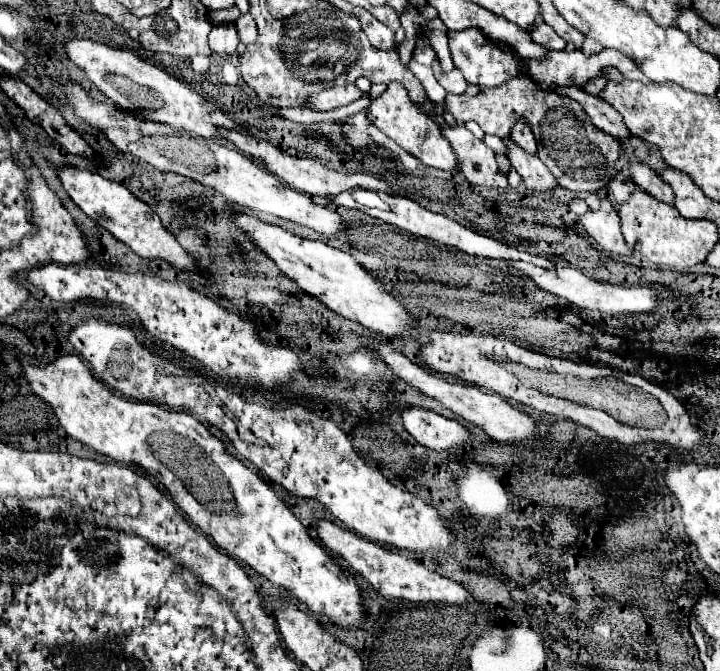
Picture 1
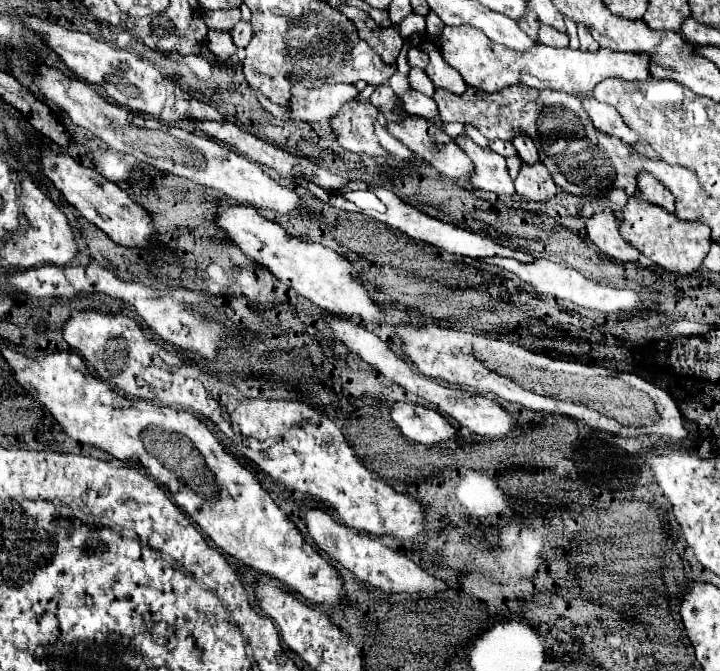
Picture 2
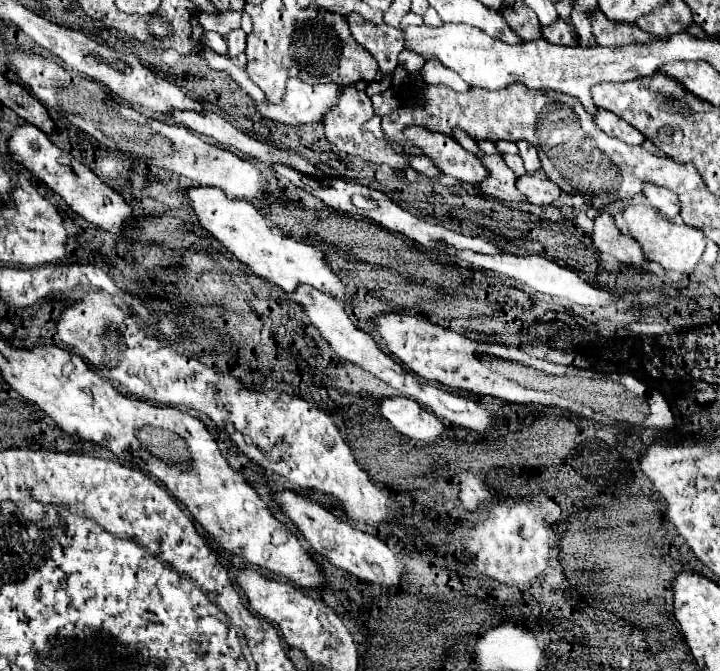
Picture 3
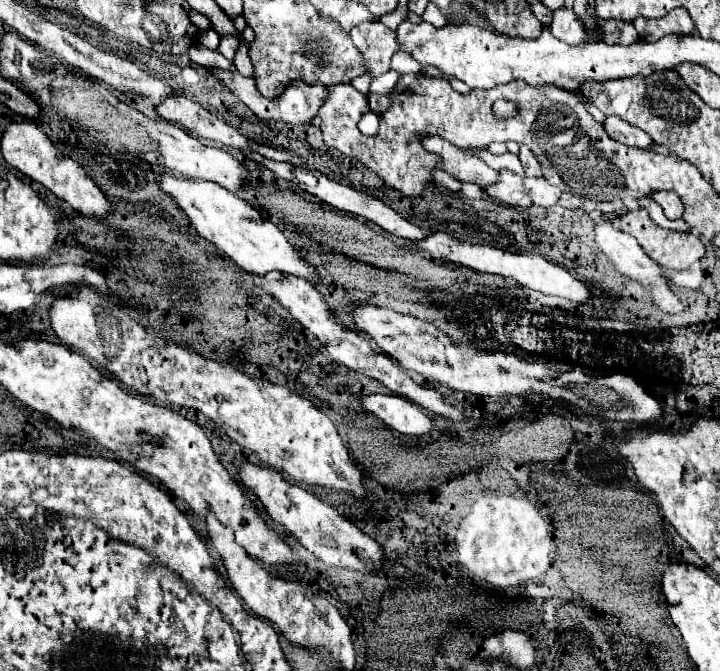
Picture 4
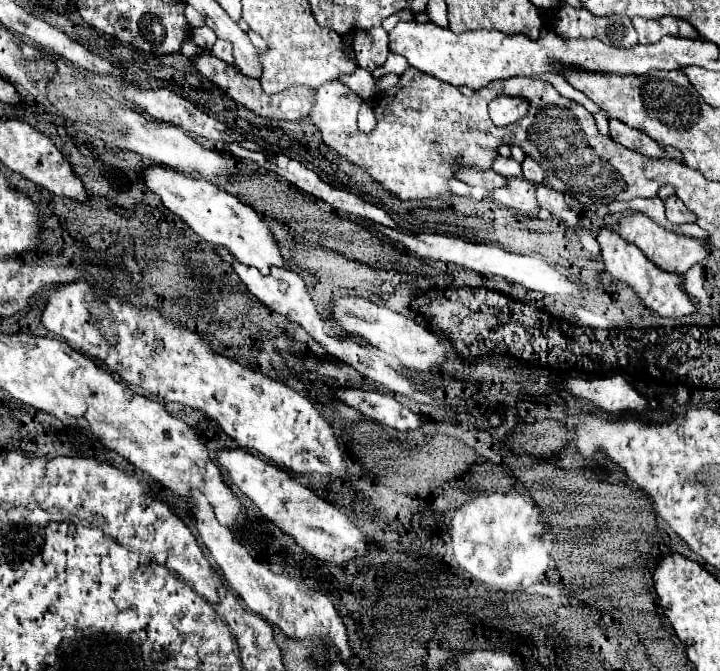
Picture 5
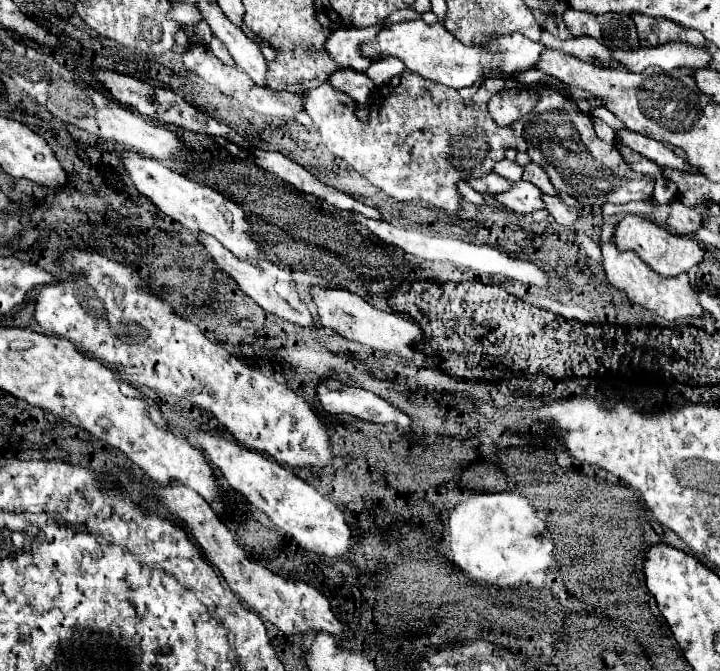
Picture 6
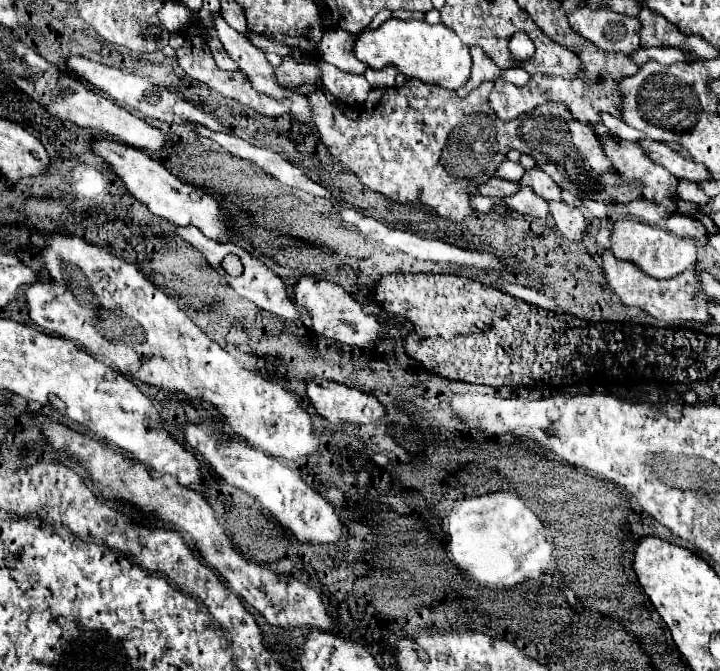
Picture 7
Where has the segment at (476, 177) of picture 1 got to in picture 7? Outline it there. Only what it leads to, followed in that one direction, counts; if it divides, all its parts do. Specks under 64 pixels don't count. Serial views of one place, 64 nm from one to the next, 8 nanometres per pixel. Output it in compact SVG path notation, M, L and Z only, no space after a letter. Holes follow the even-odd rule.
M520 188L514 196L504 198L508 208L520 214L528 214L534 218L546 218L548 216L548 202L544 202L540 196L532 192L532 188Z

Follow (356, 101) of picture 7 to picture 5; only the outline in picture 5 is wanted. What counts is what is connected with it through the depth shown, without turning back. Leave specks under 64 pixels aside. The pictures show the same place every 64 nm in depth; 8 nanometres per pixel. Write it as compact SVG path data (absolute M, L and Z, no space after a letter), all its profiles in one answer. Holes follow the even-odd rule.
M356 68L352 74L342 74L338 80L346 84L354 94L358 94L364 102L370 102L372 96L376 94L376 80L364 68Z

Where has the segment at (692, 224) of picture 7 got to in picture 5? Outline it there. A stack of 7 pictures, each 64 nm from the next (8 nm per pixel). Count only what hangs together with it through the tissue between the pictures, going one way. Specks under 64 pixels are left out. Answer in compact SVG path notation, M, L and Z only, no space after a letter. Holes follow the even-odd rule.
M672 196L664 202L666 206L666 218L672 222L672 224L692 224L696 220L696 216L692 216L692 212L688 212L688 208L682 204L680 198Z

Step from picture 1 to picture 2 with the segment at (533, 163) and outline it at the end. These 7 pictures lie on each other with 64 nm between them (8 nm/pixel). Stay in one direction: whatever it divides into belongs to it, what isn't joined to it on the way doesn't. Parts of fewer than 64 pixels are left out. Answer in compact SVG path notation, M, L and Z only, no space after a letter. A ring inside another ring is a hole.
M538 162L534 166L522 164L522 170L520 170L518 178L514 180L514 186L520 196L524 196L526 200L532 200L532 202L544 202L558 194L558 186L554 184L548 168L544 168L542 162Z

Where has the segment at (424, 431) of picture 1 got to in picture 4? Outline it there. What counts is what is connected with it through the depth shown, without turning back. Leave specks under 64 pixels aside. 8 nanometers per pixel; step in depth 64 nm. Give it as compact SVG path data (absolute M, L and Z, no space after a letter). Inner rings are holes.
M370 394L358 400L364 412L374 414L386 426L402 434L422 436L434 430L430 416L426 416L416 404L412 404L406 398L392 396L392 394Z

